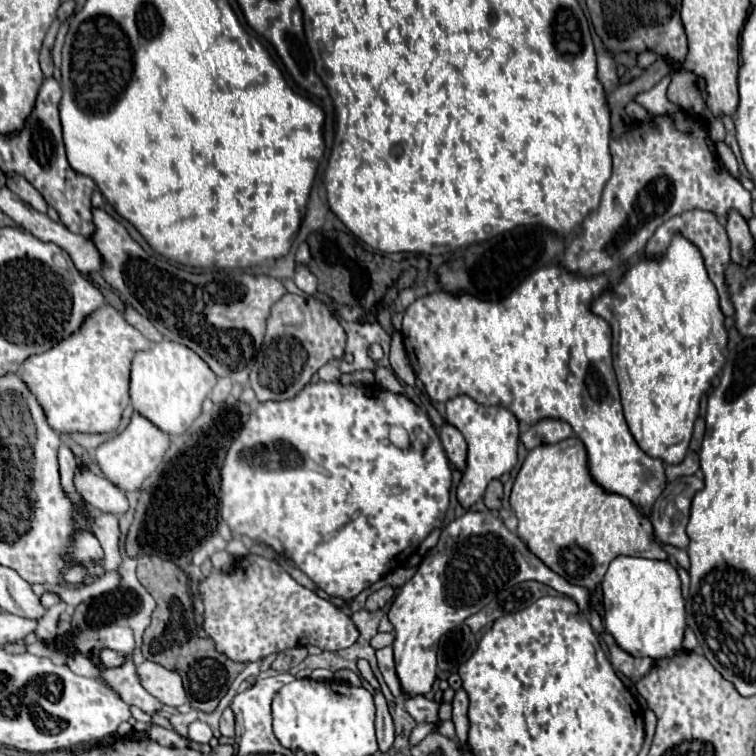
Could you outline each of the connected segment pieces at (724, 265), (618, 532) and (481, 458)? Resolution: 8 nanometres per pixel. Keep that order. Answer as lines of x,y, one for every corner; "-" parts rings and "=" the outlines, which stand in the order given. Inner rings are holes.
684,211
672,219
668,219
666,223
662,223
654,237
646,243
646,249
644,253
646,255
652,255
652,257
658,257
666,251
670,239
674,233
682,233
686,239
690,239
702,253
704,257
704,263
706,263
706,271
710,277
716,277
716,289
718,289
718,295
720,295
720,307
722,307
722,313
726,317
734,317
734,305
730,301
730,293
728,293
728,285
726,285
726,269
730,267
730,243
728,243
728,235
726,235
726,229
718,223
716,215
710,213
710,211
=
576,437
528,453
514,481
510,505
518,517
518,537
528,549
568,583
586,587
590,595
610,561
620,555
668,561
668,553
654,541
650,519
642,517
626,497
604,493
592,481
586,449
=
460,395
446,403
446,421
452,423
468,443
466,467
462,471
462,479
456,489
458,503
468,509
478,503
492,479
500,479
504,473
512,471
518,461
518,419
504,407
486,407
476,403
474,399

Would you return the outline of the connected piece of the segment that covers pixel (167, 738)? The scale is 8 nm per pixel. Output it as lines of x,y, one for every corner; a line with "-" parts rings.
152,725
150,731
148,731
148,735
150,735
156,743
160,743
160,745
164,745
164,747
190,747
190,741
188,741
186,737
178,735
176,731
172,731
172,729
164,729
164,727

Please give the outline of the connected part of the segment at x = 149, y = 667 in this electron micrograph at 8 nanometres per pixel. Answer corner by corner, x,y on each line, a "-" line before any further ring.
144,661
138,667
138,677
142,687
150,695
154,695
162,705
180,707
186,703
186,693
178,673
162,669
162,665
156,665
152,661

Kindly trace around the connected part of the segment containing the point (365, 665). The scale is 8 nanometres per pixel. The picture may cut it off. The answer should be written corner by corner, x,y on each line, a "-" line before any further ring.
360,659
357,662
357,667
359,669
360,675
366,681
368,681
373,688
375,688
375,689
380,688
380,685
379,685
377,679
375,678
368,661
366,661
365,659

